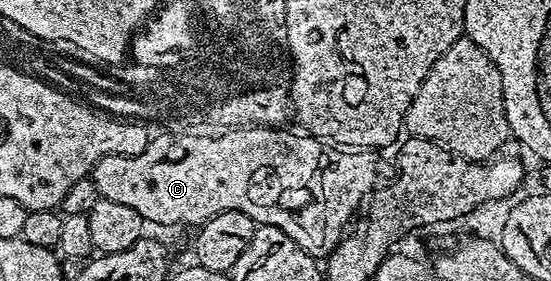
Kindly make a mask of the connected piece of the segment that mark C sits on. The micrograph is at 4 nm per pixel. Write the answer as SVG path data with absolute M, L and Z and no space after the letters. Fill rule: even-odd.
M247 127L219 128L217 131L198 131L202 133L166 133L163 137L155 136L151 140L150 145L140 155L132 155L131 157L121 157L120 155L102 157L94 164L92 180L99 198L111 200L112 203L123 204L125 207L131 208L132 211L142 217L143 222L150 223L150 221L155 221L158 225L178 225L183 221L186 225L198 227L208 218L216 216L217 213L235 209L244 215L248 215L258 225L280 227L280 231L284 231L297 245L304 247L304 251L308 251L311 257L325 259L337 247L338 242L342 240L347 232L348 226L355 220L356 214L363 208L367 198L371 196L372 190L376 185L376 182L374 182L374 169L370 166L369 159L366 158L369 156L363 155L361 152L343 151L341 148L335 147L325 140L303 135L301 132L298 132L299 134L289 133L286 129L288 128Z

